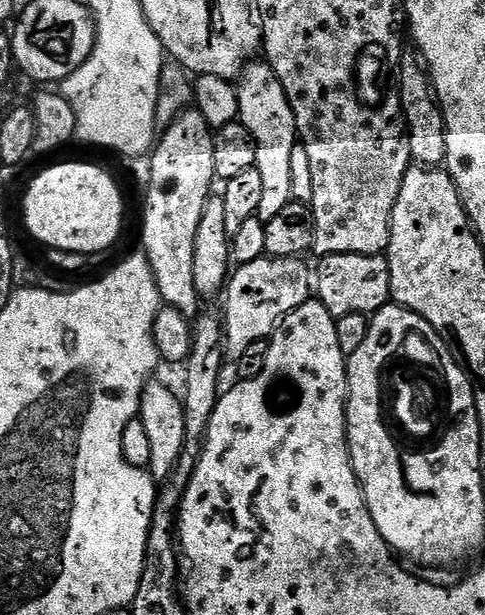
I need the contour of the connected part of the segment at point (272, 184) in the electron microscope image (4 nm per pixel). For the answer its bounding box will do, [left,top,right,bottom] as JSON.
[236,61,298,224]

